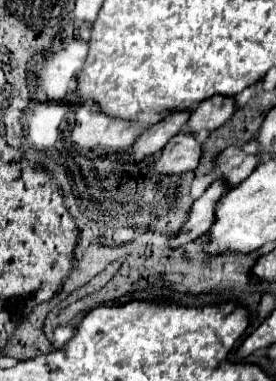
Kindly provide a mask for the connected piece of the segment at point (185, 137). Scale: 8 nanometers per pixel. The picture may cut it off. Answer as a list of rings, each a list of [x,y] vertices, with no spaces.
[[[182,130],[182,132],[178,132],[164,146],[164,150],[160,152],[160,156],[156,158],[156,172],[160,172],[160,174],[180,174],[180,172],[188,172],[188,170],[194,170],[200,164],[200,158],[202,158],[202,144],[196,140],[196,134],[192,134],[188,130]]]

